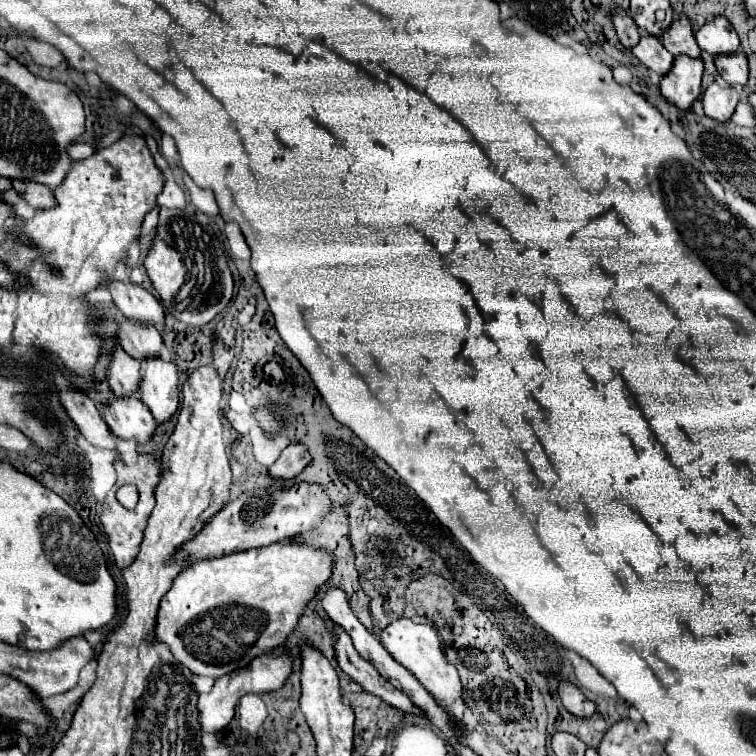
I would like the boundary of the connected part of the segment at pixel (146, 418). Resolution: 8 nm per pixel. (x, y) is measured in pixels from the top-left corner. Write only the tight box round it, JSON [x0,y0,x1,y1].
[100,397,156,443]

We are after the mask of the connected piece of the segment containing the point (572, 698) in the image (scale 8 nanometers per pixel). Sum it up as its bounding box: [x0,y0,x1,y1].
[558,679,596,717]

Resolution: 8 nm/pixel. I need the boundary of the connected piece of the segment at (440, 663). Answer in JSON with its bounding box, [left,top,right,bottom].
[380,617,466,725]

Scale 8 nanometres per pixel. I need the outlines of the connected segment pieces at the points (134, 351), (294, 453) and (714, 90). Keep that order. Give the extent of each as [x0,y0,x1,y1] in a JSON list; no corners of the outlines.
[[118,317,162,359],[268,445,310,481],[702,81,738,121]]

